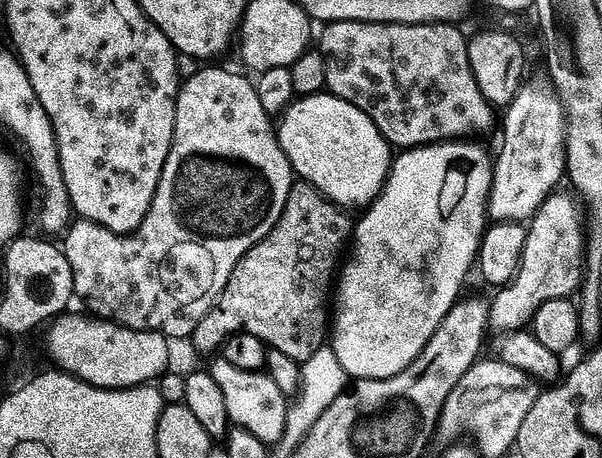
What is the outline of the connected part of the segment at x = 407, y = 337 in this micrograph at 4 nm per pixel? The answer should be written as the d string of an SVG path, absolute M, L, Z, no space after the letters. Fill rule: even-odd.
M429 144L400 154L405 158L397 156L401 164L445 164L445 184L441 184L445 204L441 204L440 214L445 236L441 236L441 244L433 247L427 262L429 272L415 270L409 264L409 252L397 252L397 272L393 272L392 258L389 268L373 264L372 246L365 247L365 256L352 257L353 272L343 272L340 281L345 288L341 332L331 332L331 345L335 354L341 352L339 365L357 382L389 382L392 376L420 361L443 318L462 299L461 287L469 276L469 264L471 268L481 247L491 207L489 192L493 188L494 161L487 151L471 144ZM377 272L381 272L381 280L377 280Z

